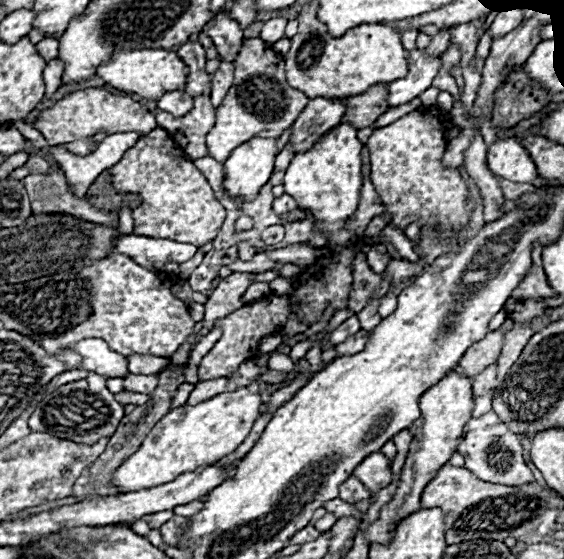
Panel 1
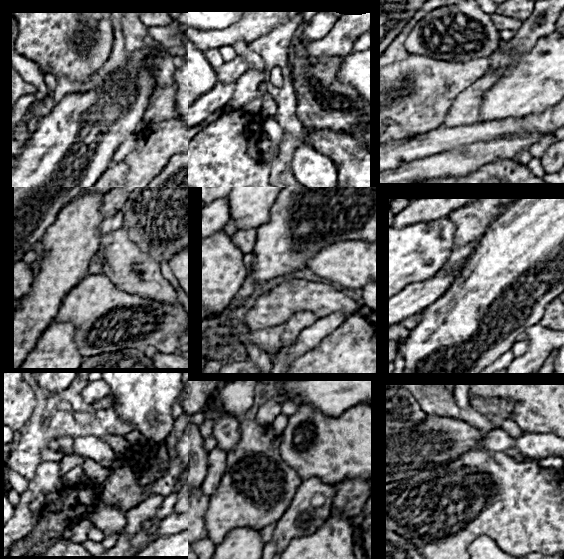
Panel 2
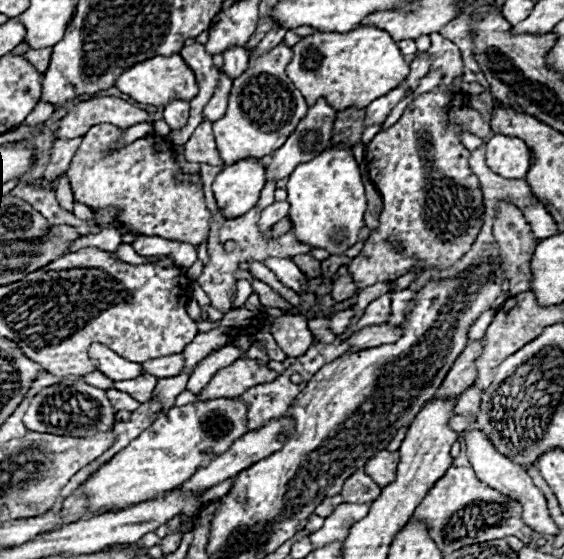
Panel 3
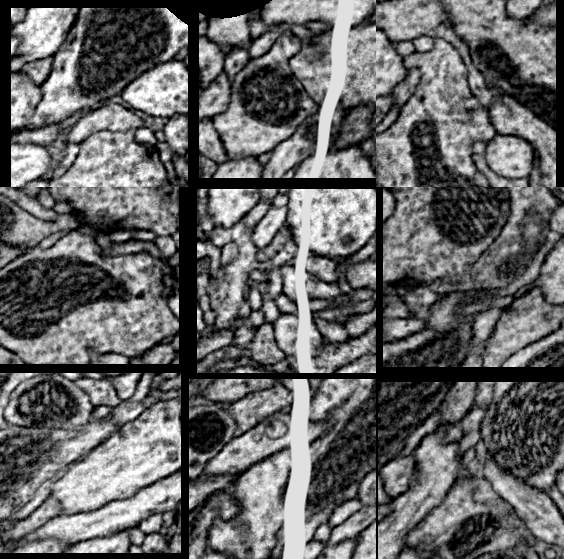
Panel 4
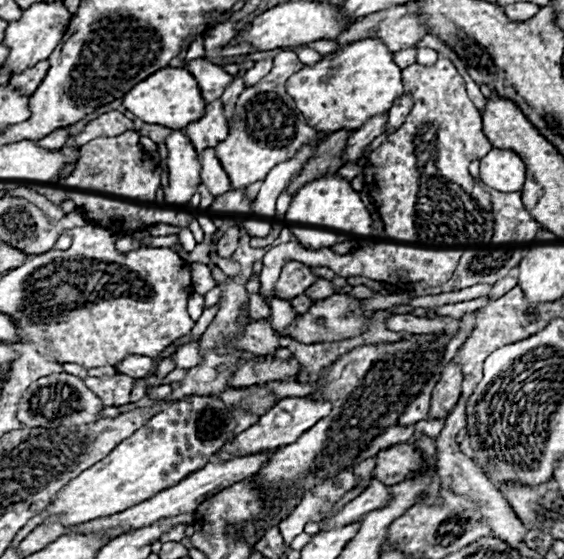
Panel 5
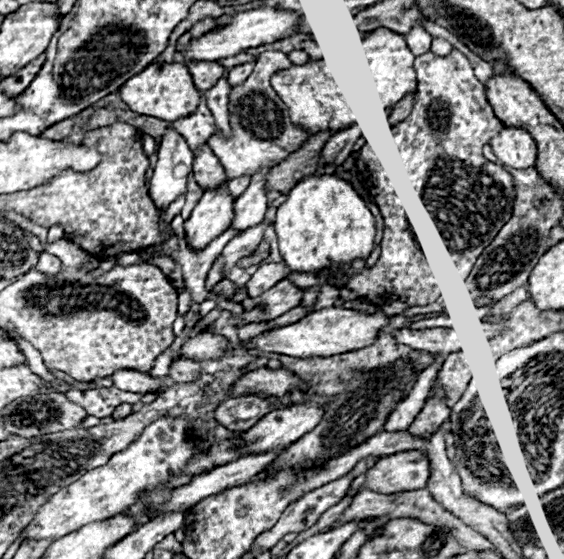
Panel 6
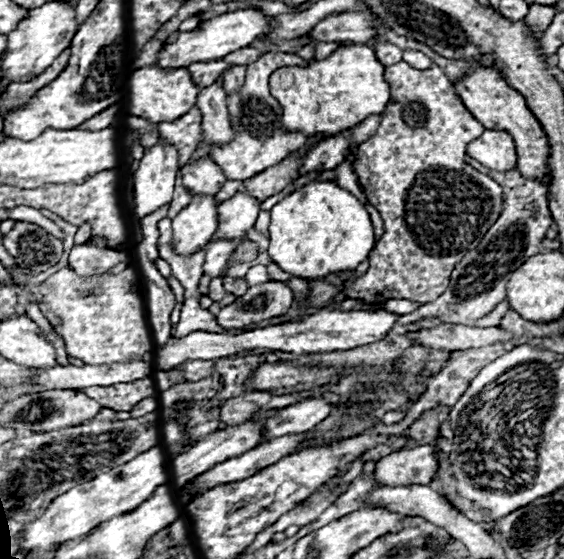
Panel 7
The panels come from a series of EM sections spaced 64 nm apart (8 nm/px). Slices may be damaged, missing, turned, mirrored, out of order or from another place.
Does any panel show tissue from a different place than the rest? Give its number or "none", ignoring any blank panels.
none

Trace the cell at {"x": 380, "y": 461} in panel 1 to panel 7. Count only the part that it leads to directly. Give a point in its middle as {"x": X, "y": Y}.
{"x": 417, "y": 465}

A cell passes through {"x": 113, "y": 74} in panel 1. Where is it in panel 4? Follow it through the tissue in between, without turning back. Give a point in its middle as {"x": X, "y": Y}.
{"x": 170, "y": 89}

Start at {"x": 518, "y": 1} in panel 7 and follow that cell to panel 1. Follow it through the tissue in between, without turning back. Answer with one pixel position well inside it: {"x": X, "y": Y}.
{"x": 508, "y": 20}

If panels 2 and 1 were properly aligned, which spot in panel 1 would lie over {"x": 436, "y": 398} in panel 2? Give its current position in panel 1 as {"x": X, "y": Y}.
{"x": 51, "y": 200}

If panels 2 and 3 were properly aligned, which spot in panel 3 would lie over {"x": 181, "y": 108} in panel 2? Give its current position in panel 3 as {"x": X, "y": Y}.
{"x": 546, "y": 282}

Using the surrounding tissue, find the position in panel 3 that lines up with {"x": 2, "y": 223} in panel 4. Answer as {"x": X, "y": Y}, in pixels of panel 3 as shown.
{"x": 22, "y": 232}

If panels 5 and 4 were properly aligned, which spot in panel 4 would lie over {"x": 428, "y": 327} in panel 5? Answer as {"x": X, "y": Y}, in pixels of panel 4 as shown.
{"x": 441, "y": 331}

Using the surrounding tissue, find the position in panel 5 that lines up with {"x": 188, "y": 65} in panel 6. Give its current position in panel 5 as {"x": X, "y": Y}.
{"x": 198, "y": 73}

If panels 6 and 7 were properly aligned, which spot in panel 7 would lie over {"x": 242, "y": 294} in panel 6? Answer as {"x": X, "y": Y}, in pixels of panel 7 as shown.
{"x": 238, "y": 291}

